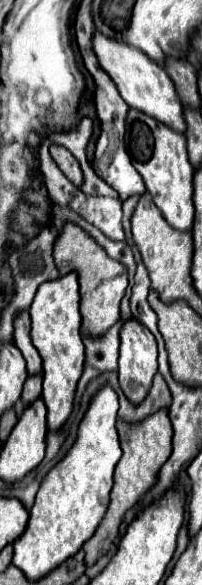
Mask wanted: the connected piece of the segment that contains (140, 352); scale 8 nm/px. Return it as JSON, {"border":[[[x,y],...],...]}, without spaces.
{"border":[[[137,319],[125,321],[121,327],[121,347],[119,347],[119,385],[129,401],[141,403],[151,389],[153,375],[157,373],[157,341],[153,333]]]}

